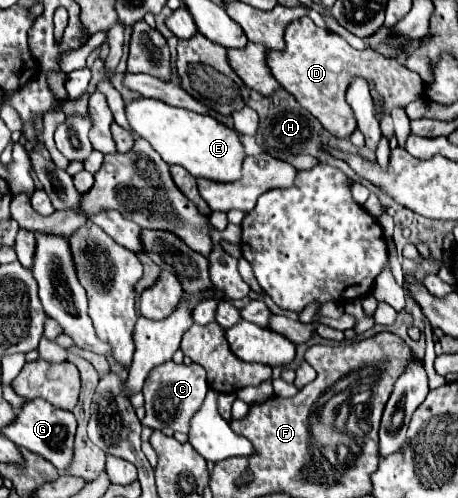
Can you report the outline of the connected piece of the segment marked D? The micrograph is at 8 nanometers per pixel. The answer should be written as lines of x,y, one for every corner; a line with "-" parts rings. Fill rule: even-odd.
308,16
288,24
284,42
284,52
268,52
268,68
272,76
288,94
296,98
302,108
316,116
320,124
338,138
348,138
356,130
354,114
352,110
348,110
344,98
348,82
356,76
362,76
364,80
372,80
376,84
376,90
384,98
386,112
390,112
394,106
406,108
410,102
420,98
422,78
416,72
408,70
400,60
384,58
370,48
364,52
354,50
342,36
318,28

